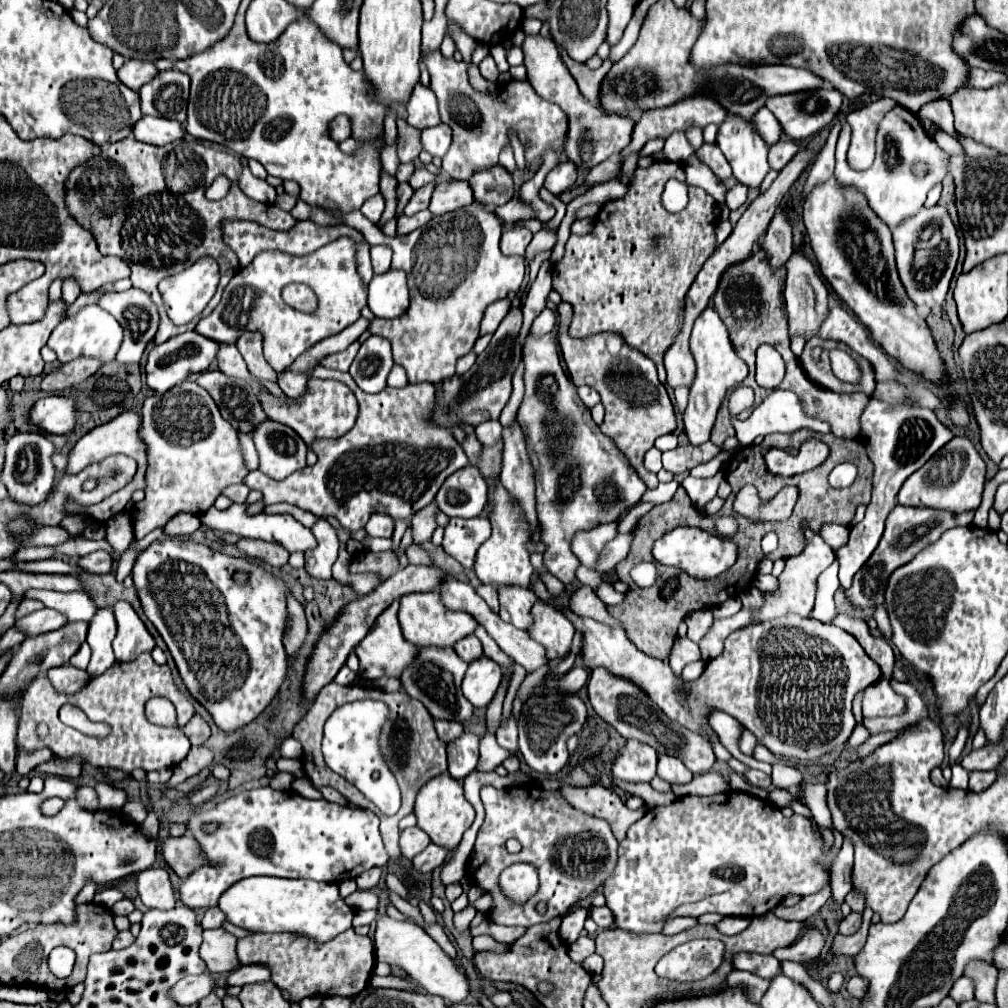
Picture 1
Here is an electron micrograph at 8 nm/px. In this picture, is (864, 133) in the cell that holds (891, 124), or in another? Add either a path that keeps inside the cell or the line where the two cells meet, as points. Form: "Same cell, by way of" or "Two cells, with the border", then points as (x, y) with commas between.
Two cells, with the border (845, 121), (851, 126), (851, 144), (847, 153), (849, 165), (857, 171), (864, 171), (875, 160), (875, 137), (879, 123), (897, 105)

